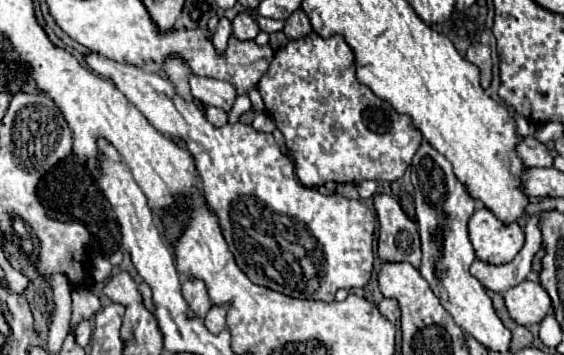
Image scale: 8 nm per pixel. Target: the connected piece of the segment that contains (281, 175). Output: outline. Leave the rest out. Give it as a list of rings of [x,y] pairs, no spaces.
[[[100,53],[88,55],[86,65],[98,75],[112,79],[114,85],[126,95],[126,99],[134,103],[138,111],[158,131],[172,137],[178,135],[186,141],[186,147],[194,155],[198,173],[202,177],[204,197],[212,211],[216,211],[224,229],[224,239],[228,241],[228,247],[234,253],[238,267],[248,275],[250,281],[296,299],[316,301],[334,301],[338,289],[366,287],[370,283],[374,263],[372,245],[376,231],[376,215],[364,203],[346,199],[338,193],[322,195],[318,189],[302,185],[294,173],[294,163],[288,155],[280,153],[270,133],[258,133],[250,125],[242,123],[226,123],[220,129],[210,125],[196,103],[184,101],[170,81],[164,81],[150,69],[118,63]]]

